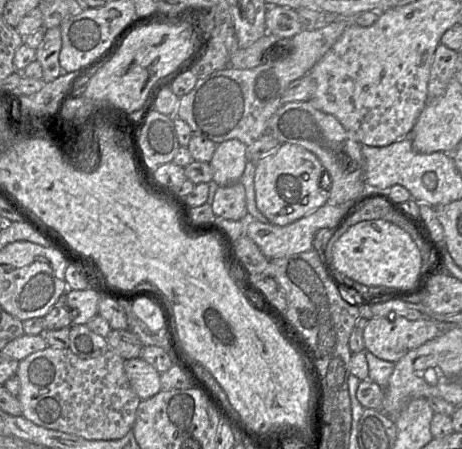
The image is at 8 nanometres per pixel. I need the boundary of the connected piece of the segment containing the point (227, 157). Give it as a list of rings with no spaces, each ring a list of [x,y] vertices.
[[[238,139],[218,144],[210,161],[213,180],[219,186],[238,182],[247,162],[247,146]]]

